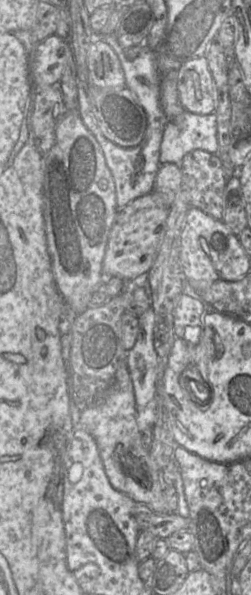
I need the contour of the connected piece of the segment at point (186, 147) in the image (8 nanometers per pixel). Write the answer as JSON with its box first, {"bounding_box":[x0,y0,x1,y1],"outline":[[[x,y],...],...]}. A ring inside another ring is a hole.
{"bounding_box":[160,111,218,165],"outline":[[[183,111],[167,120],[160,145],[160,165],[180,164],[185,155],[200,149],[215,154],[218,150],[216,114],[199,115]]]}

